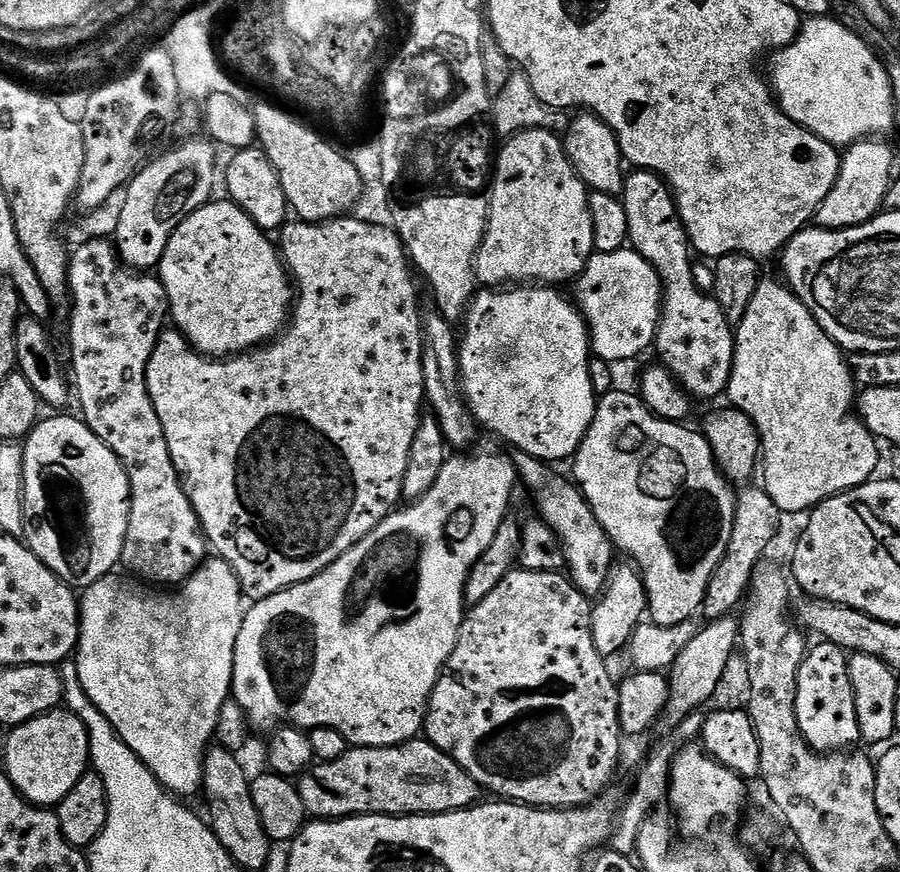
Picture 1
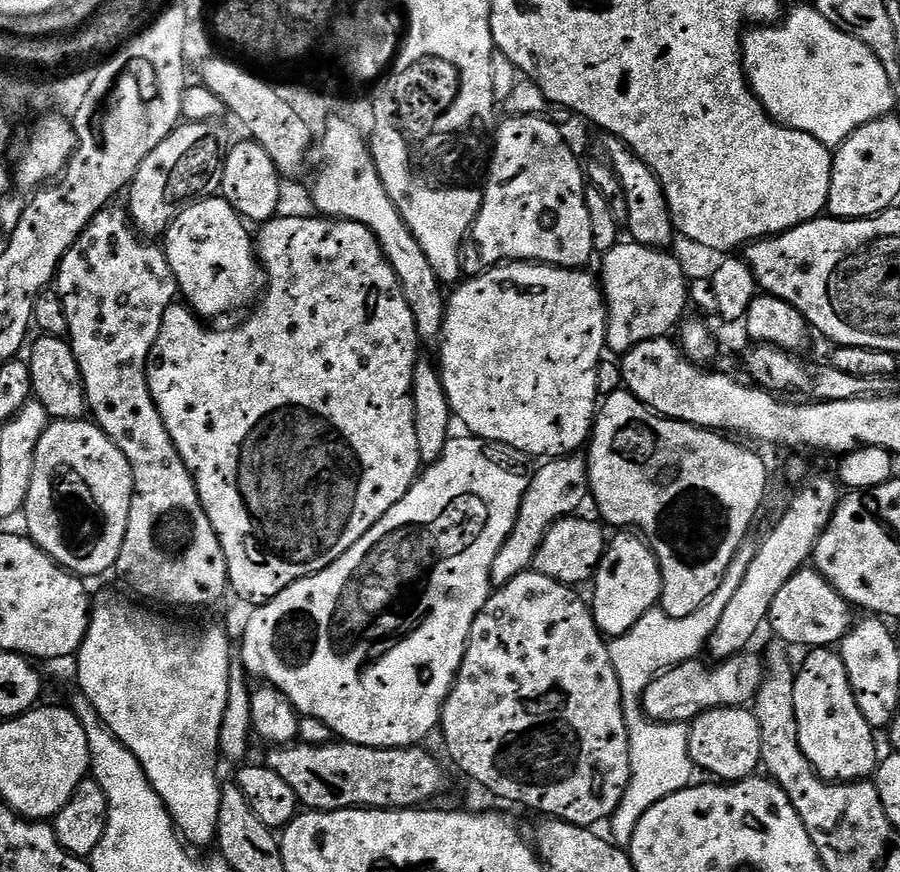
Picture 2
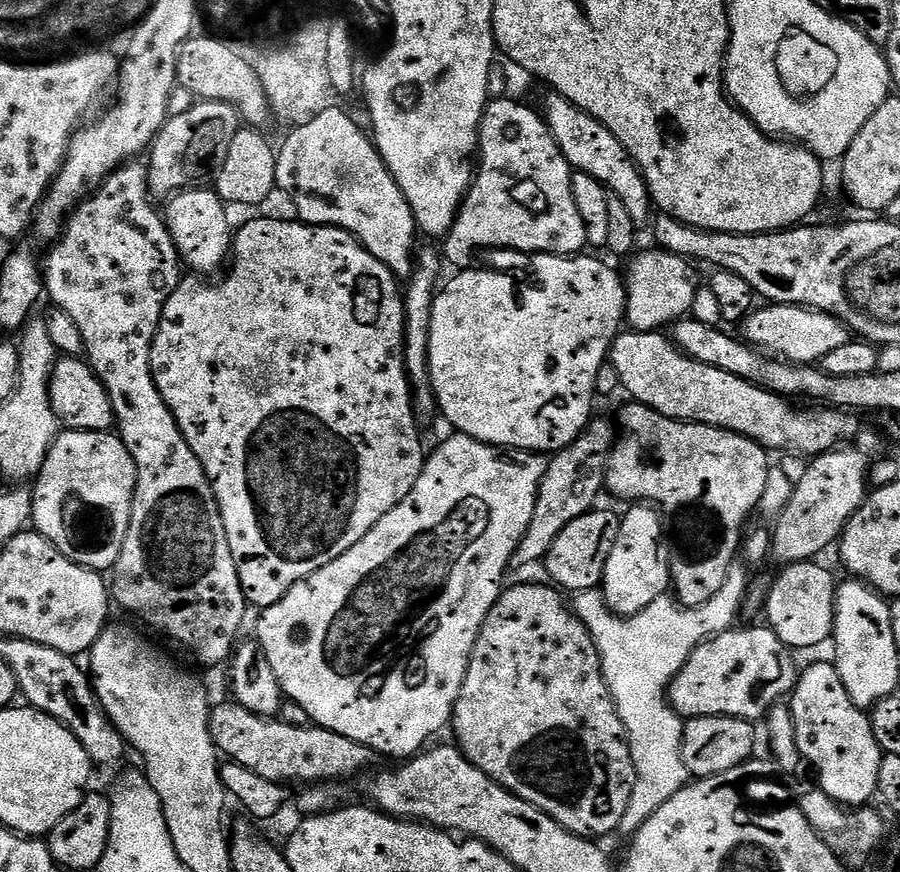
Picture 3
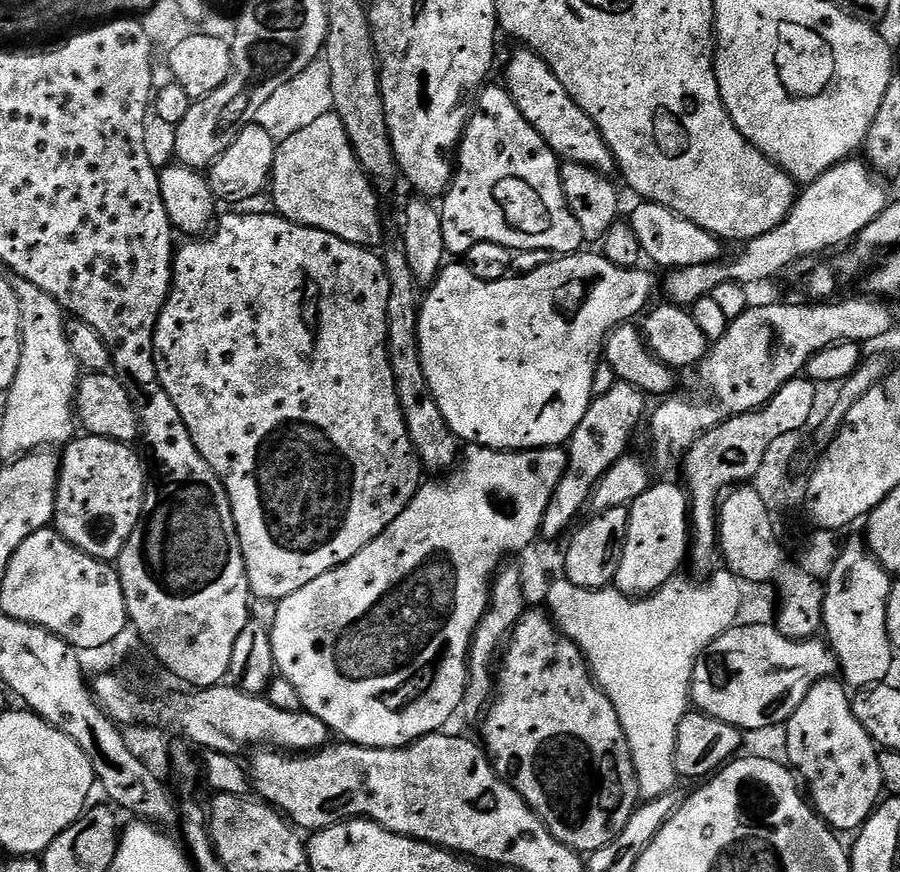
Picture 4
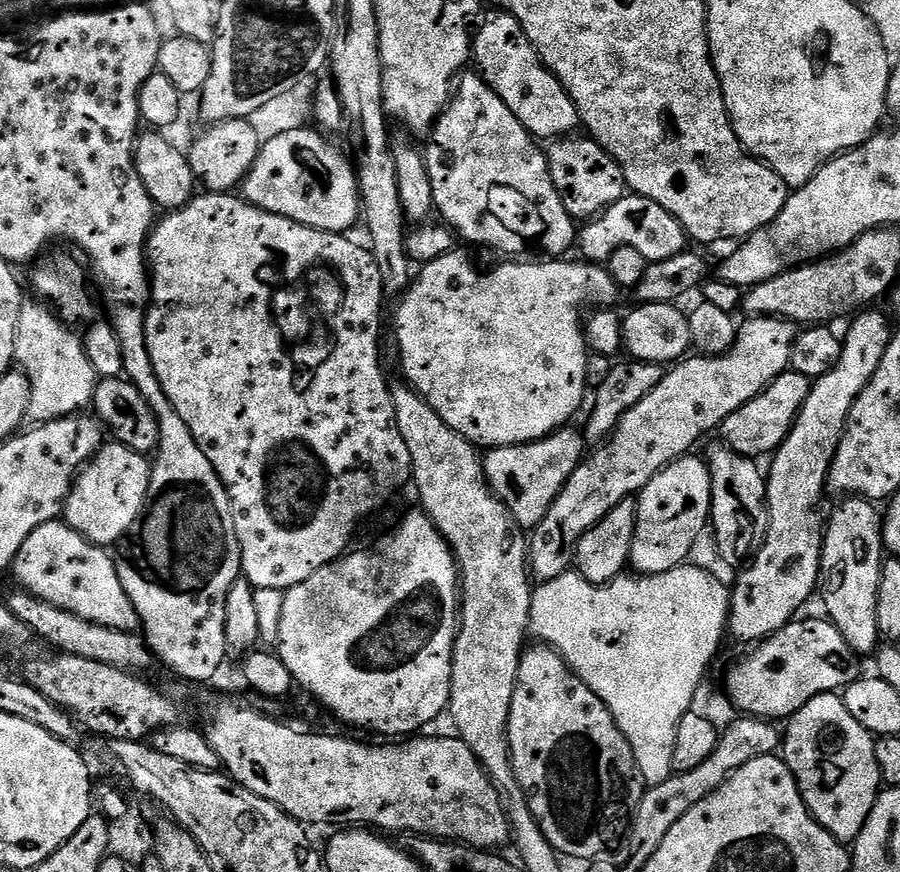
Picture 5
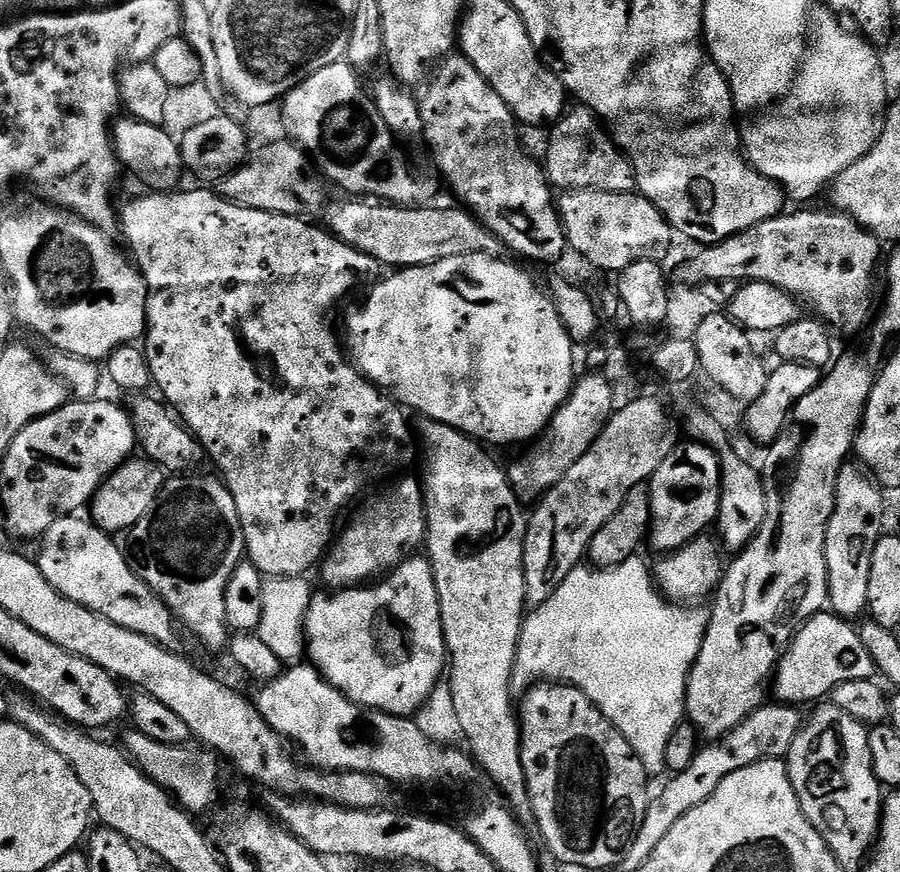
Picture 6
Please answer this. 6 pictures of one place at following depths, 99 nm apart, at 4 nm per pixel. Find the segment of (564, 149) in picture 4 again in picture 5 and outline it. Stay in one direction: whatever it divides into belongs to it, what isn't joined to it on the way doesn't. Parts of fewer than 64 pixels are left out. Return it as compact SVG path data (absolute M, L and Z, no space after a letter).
M503 10L489 11L489 16L485 18L484 25L474 32L474 64L479 75L484 77L485 82L510 106L510 114L522 122L522 126L537 141L551 142L566 136L571 136L581 127L580 112L576 108L576 103L570 98L570 94L558 82L558 78L540 61L540 56L534 50L530 38L522 30L518 18L514 18L509 12Z

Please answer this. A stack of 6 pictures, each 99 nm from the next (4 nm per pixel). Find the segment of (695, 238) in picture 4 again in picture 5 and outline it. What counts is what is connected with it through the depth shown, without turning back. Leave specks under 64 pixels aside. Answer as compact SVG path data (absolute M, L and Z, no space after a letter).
M629 194L607 209L595 220L589 220L579 229L578 248L584 251L588 262L606 262L622 246L634 246L642 258L657 264L666 258L674 258L689 247L690 237L683 226L658 202L645 196Z

